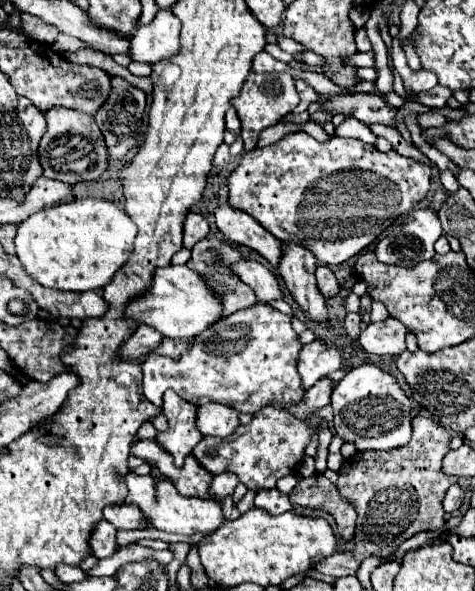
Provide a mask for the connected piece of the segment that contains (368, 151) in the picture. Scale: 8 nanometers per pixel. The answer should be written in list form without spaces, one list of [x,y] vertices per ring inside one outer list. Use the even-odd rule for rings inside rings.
[[[298,130],[298,132],[294,132],[294,134],[284,136],[282,140],[278,140],[278,142],[272,144],[272,146],[256,148],[256,150],[252,150],[252,152],[242,154],[240,164],[234,168],[234,172],[232,172],[230,178],[228,178],[228,188],[230,188],[230,192],[228,192],[228,196],[230,196],[230,198],[228,198],[228,204],[230,204],[230,206],[236,206],[236,208],[248,212],[250,216],[254,216],[254,218],[256,218],[270,234],[274,234],[278,240],[296,242],[296,244],[308,248],[308,250],[318,258],[320,264],[336,266],[336,264],[346,262],[346,260],[352,258],[352,256],[356,256],[358,252],[362,252],[362,250],[364,250],[368,244],[372,244],[388,226],[392,226],[392,222],[394,222],[398,216],[402,216],[404,212],[412,210],[416,204],[420,204],[420,202],[426,198],[426,194],[428,194],[428,190],[430,190],[430,168],[428,168],[426,164],[420,164],[420,162],[412,160],[412,158],[400,156],[400,154],[394,152],[394,150],[390,150],[390,152],[380,152],[380,150],[376,150],[372,144],[364,144],[364,142],[360,142],[360,140],[354,140],[354,138],[338,138],[338,136],[334,136],[334,138],[326,140],[326,142],[318,142],[316,138],[312,138],[310,134],[306,134],[304,130]]]

